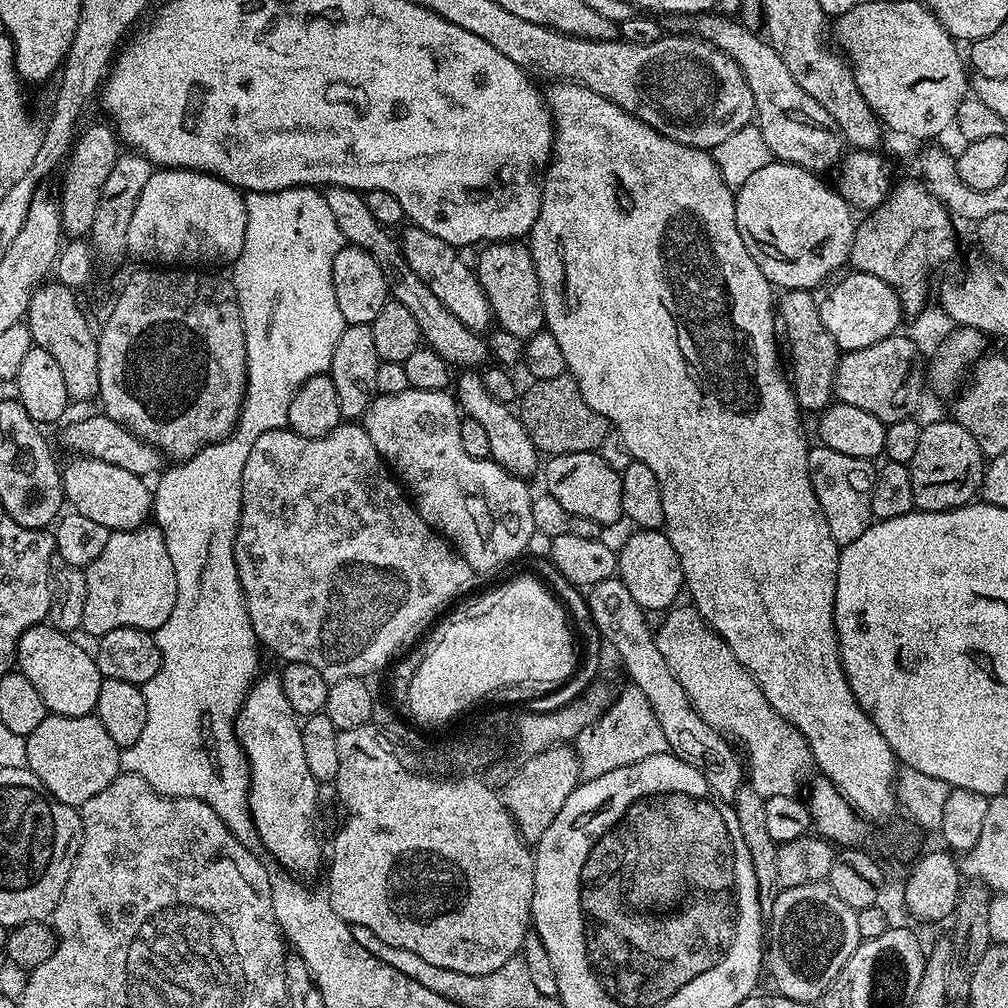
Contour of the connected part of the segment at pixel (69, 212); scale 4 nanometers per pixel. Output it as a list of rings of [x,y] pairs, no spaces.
[[[111,123],[92,124],[77,137],[72,151],[66,160],[68,173],[64,176],[64,186],[58,193],[60,217],[67,235],[72,238],[84,238],[91,233],[94,226],[94,214],[98,214],[98,198],[102,198],[102,186],[110,170],[114,170],[116,157],[121,155],[122,144]]]

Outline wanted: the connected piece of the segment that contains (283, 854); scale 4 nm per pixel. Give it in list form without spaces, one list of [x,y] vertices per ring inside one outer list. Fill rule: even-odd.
[[[261,675],[252,685],[248,697],[242,702],[240,713],[236,716],[236,739],[248,758],[248,812],[252,815],[262,848],[280,863],[277,865],[283,871],[296,878],[308,878],[304,876],[312,876],[322,868],[320,840],[316,837],[316,803],[320,800],[321,789],[314,774],[310,774],[306,766],[300,725],[296,711],[290,706],[290,702],[286,702],[279,675]]]

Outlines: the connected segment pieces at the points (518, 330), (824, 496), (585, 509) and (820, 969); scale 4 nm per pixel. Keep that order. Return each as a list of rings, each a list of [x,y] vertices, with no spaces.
[[[499,241],[481,247],[479,252],[480,257],[474,260],[474,271],[490,302],[495,323],[503,331],[527,342],[531,336],[538,334],[545,327],[544,308],[541,306],[541,284],[538,282],[531,249],[519,241]]]
[[[812,446],[808,450],[808,473],[834,542],[843,546],[854,542],[854,538],[862,538],[874,522],[872,487],[876,481],[876,468],[873,461],[850,458],[850,454],[838,454],[838,450],[823,446]]]
[[[595,451],[551,457],[547,461],[549,464],[543,465],[544,484],[548,487],[545,488],[547,495],[555,498],[567,510],[569,517],[594,518],[594,522],[608,526],[624,516],[622,482],[620,472],[612,469],[600,455]]]
[[[826,882],[785,888],[778,894],[766,924],[766,964],[776,979],[775,991],[779,995],[805,1002],[819,1001],[823,997],[830,982],[838,978],[842,966],[850,962],[850,954],[854,954],[860,945],[856,913],[857,909],[846,906],[846,902],[842,902],[842,898],[838,898],[838,894],[834,894]]]

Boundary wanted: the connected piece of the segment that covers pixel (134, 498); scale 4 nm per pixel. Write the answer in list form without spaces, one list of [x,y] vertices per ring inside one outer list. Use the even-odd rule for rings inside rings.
[[[88,457],[74,458],[70,464],[64,464],[62,479],[64,498],[71,511],[82,514],[82,518],[91,518],[113,532],[125,532],[145,525],[152,510],[152,492],[146,485],[145,477],[130,474],[114,462],[102,462]]]

